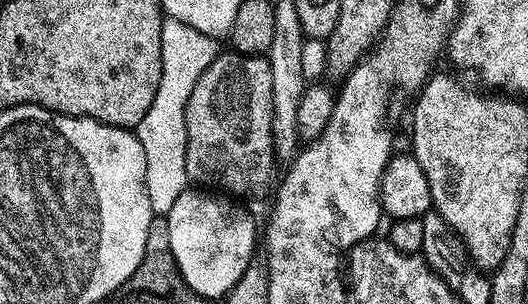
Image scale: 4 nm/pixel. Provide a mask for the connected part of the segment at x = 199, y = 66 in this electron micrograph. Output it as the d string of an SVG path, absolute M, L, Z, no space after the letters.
M163 18L160 29L160 53L162 54L162 72L160 73L160 89L156 89L156 98L148 113L144 113L144 121L140 121L136 134L144 149L146 162L146 188L148 201L155 216L164 217L176 205L176 197L188 190L186 177L186 106L188 97L192 97L192 89L196 81L216 61L220 53L219 40L208 33L200 33L200 29L192 29L192 25L184 25L184 21Z

